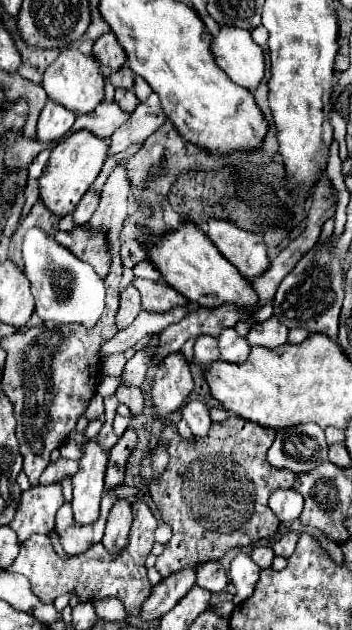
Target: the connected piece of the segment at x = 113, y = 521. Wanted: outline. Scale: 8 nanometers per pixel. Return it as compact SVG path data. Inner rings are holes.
M118 498L108 514L106 522L106 534L102 538L102 544L110 552L120 552L128 544L128 532L132 524L132 504L124 498Z

